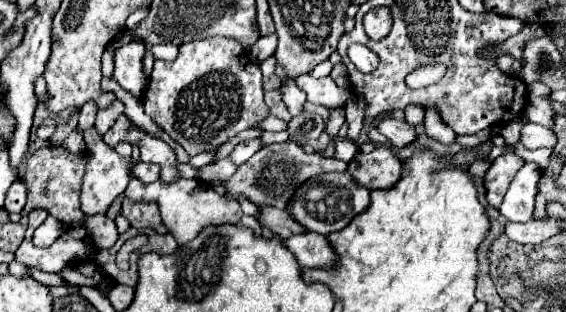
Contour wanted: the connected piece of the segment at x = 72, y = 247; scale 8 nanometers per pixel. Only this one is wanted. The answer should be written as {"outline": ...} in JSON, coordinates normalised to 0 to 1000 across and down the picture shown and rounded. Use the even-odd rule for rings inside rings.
{"outline":[[[60,670],[49,686],[49,731],[44,744],[44,760],[42,769],[39,769],[39,782],[35,782],[35,795],[28,801],[28,833],[32,833],[35,846],[60,853],[60,859],[67,859],[67,865],[74,865],[74,872],[106,872],[106,865],[110,865],[117,846],[124,846],[124,840],[159,833],[159,840],[166,840],[184,878],[191,878],[201,904],[223,910],[223,917],[240,917],[240,910],[244,910],[244,859],[230,859],[226,872],[216,872],[216,865],[205,853],[205,840],[201,840],[201,821],[205,821],[205,808],[216,795],[216,782],[219,782],[226,763],[247,750],[240,731],[230,731],[223,750],[216,750],[216,756],[208,763],[208,776],[205,776],[194,801],[163,795],[163,776],[159,776],[159,763],[155,763],[152,731],[131,731],[131,737],[127,737],[127,731],[117,731],[117,737],[110,744],[110,756],[106,756],[92,788],[85,788],[85,795],[64,795],[57,779],[58,734],[65,731],[69,702],[80,702],[83,689],[85,683],[74,670]]]}

